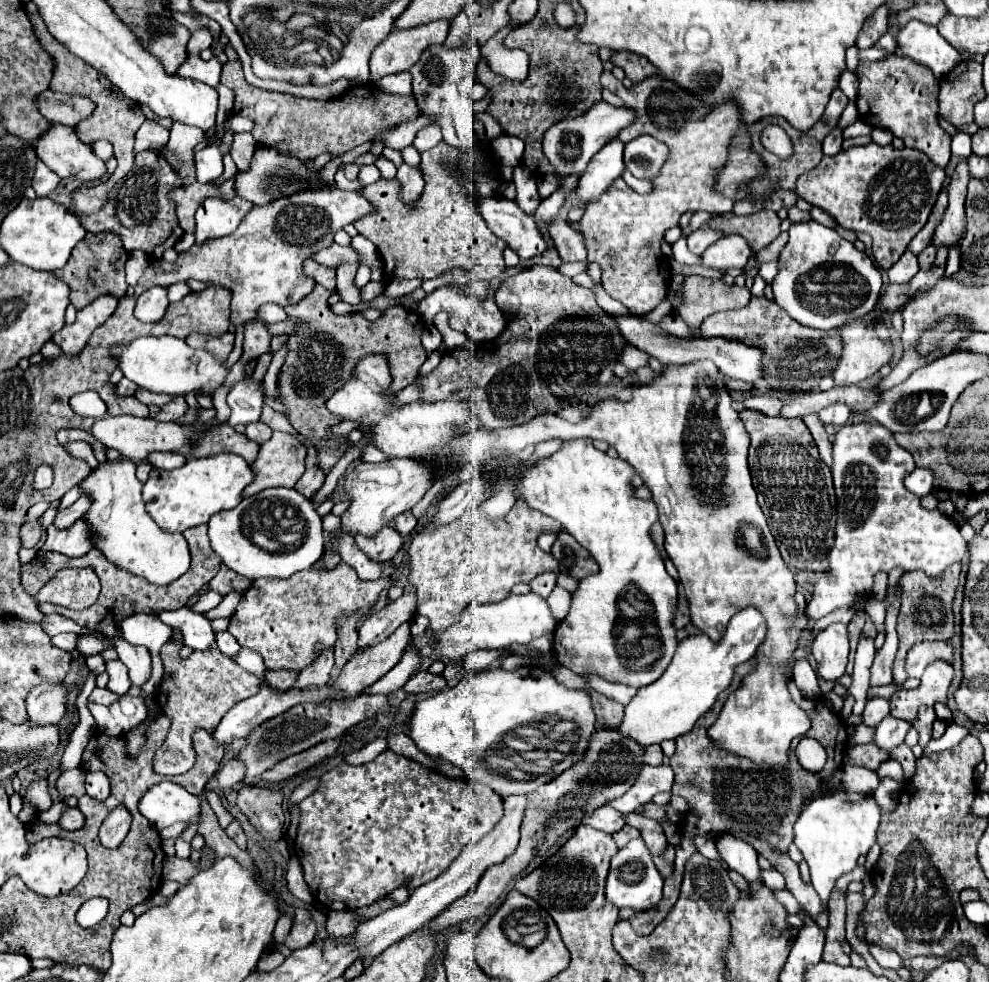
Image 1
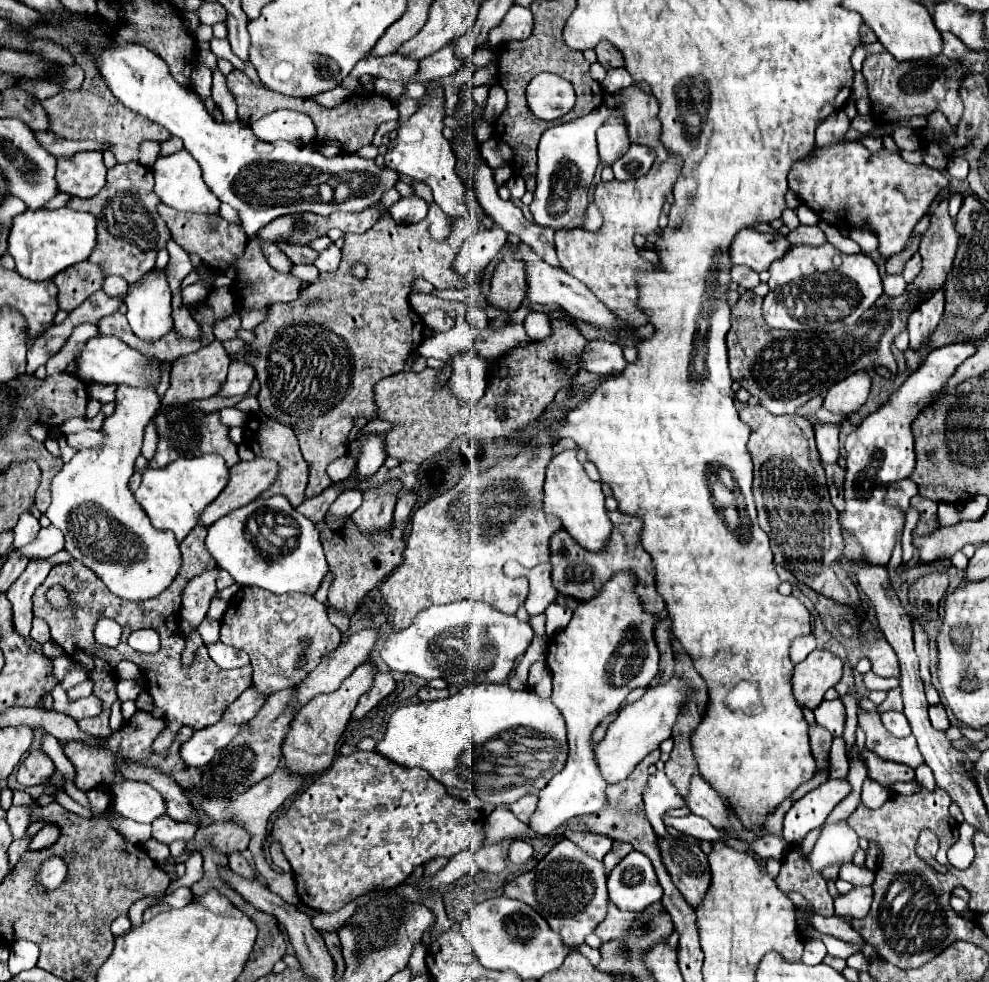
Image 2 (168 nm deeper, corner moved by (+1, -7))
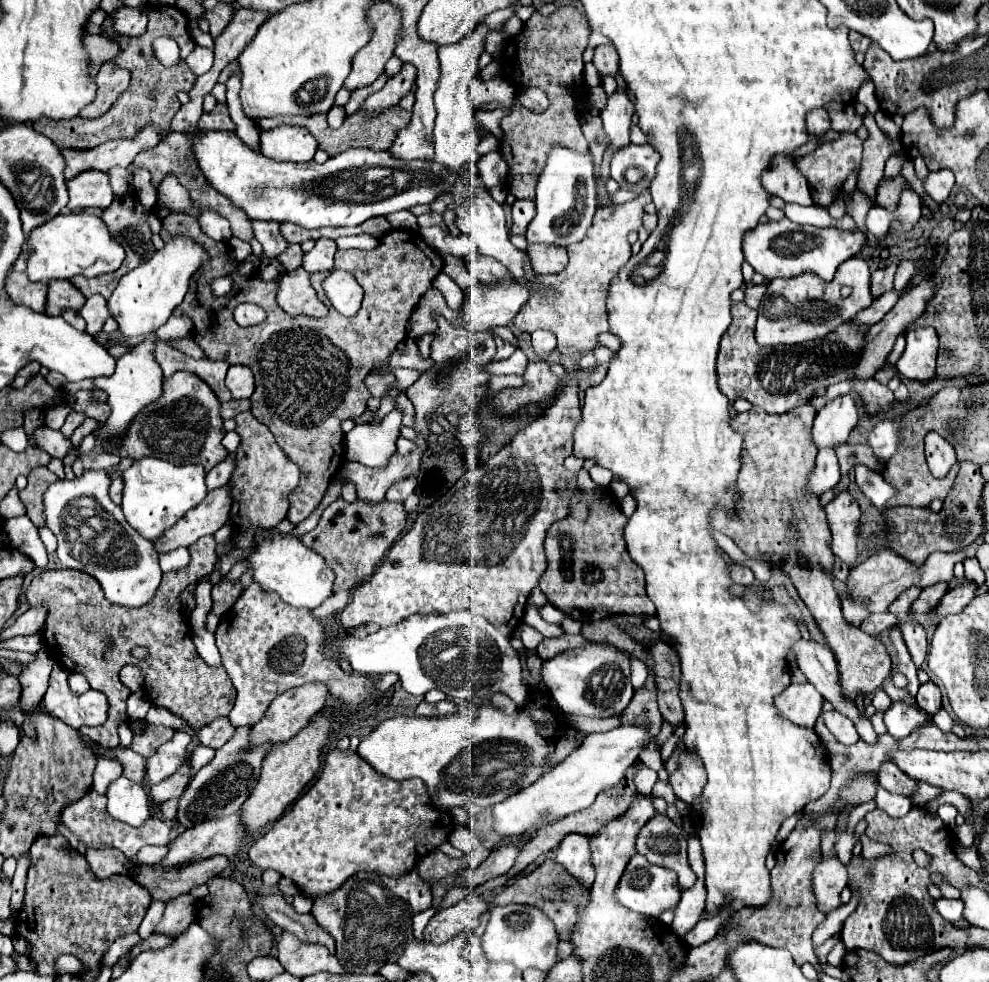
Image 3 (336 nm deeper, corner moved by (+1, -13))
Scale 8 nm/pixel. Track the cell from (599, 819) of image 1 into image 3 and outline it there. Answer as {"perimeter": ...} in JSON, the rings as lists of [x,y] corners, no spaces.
{"perimeter":[[[569,834],[559,844],[559,850],[555,854],[555,862],[573,878],[579,880],[579,884],[589,890],[593,884],[593,864],[589,862],[589,844],[587,838],[581,834]]]}

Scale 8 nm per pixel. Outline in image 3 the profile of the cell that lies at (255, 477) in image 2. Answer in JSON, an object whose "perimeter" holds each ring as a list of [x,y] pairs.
{"perimeter":[[[229,486],[209,492],[207,498],[197,508],[191,508],[177,524],[173,524],[173,528],[165,530],[161,538],[153,540],[155,552],[165,554],[181,546],[189,548],[199,538],[215,534],[229,518],[229,512],[231,512]]]}

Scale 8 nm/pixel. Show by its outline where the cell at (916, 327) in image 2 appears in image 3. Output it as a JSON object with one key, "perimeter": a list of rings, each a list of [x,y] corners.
{"perimeter":[[[917,328],[915,332],[905,332],[907,348],[897,360],[895,368],[901,376],[909,380],[929,382],[935,378],[935,360],[939,350],[937,332],[933,328]]]}

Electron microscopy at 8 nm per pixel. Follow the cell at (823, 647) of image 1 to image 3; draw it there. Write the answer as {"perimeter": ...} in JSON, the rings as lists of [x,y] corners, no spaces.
{"perimeter":[[[791,684],[775,696],[773,704],[781,718],[801,728],[813,728],[821,714],[823,696],[813,688],[813,684]]]}

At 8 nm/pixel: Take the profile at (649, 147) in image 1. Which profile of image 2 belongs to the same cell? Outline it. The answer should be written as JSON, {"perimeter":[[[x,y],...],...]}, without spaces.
{"perimeter":[[[633,144],[625,156],[621,156],[611,168],[615,172],[617,180],[633,180],[641,178],[649,172],[649,166],[653,164],[655,156],[649,154],[647,146],[637,146]]]}

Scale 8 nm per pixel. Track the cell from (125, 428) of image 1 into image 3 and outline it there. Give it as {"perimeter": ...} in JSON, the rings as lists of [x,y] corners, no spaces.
{"perimeter":[[[47,426],[37,428],[33,432],[33,440],[35,440],[37,448],[45,450],[53,458],[65,458],[65,454],[69,452],[69,446],[71,446],[71,442],[59,430],[51,430]]]}

